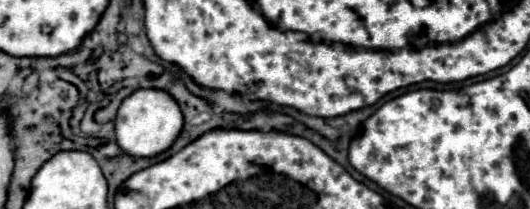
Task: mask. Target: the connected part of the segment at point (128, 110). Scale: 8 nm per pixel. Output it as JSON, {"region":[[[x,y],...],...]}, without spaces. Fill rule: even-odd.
{"region":[[[138,89],[130,99],[122,101],[116,117],[116,143],[130,157],[156,157],[164,153],[180,135],[184,117],[180,107],[166,95],[166,91]]]}

